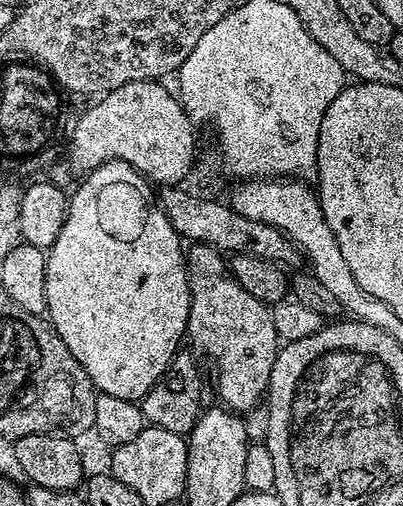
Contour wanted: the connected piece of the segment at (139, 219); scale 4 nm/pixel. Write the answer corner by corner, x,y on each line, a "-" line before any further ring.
110,161
96,167
76,183
73,192
74,194
71,194
67,202
63,226
59,228
59,234
55,236
53,246
48,247
47,250
45,260
47,264
47,284
45,285
47,304
45,309
51,319
53,329
57,331
57,335
63,340
63,344
67,344
67,348
71,348
75,360
79,360
79,364
85,369
87,376
100,393
119,396
119,400
140,403
141,399
147,396
147,392
151,392
153,385
165,374
166,368
169,367
174,354
179,349
177,341
180,338
184,339
187,334
189,325
189,276
183,246
181,250
183,239
180,234
175,232
171,220
155,201
155,190
149,179
125,162

